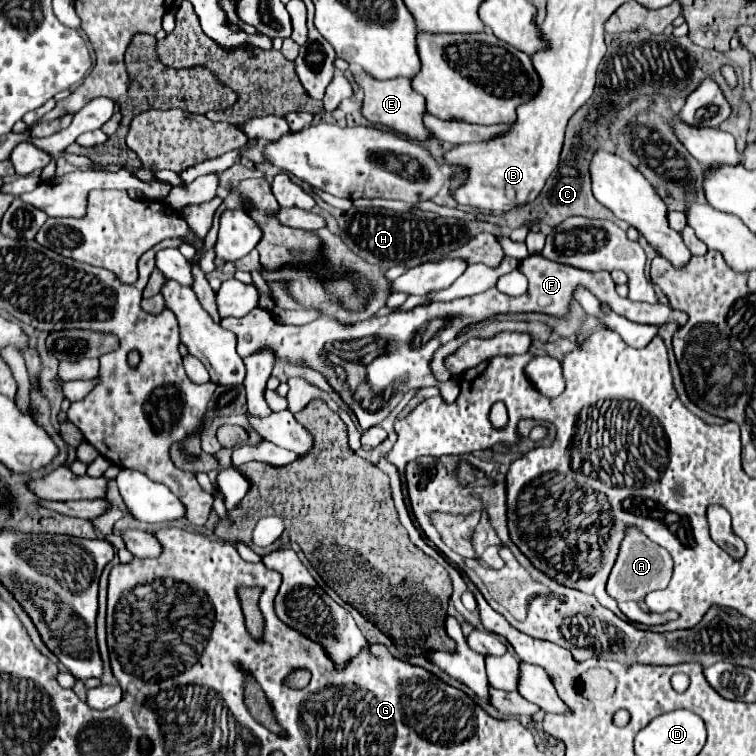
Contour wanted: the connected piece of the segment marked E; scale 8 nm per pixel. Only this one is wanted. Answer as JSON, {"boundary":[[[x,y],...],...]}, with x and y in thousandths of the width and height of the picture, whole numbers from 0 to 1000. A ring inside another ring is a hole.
{"boundary":[[[472,95],[470,98],[470,108],[480,116],[483,130],[480,130],[480,153],[493,161],[493,164],[504,164],[504,167],[515,167],[522,175],[538,180],[538,183],[549,183],[554,188],[565,185],[570,180],[570,175],[560,167],[560,148],[562,148],[562,130],[554,127],[552,122],[546,122],[541,103],[520,103],[520,106],[499,106],[483,95]]]}

